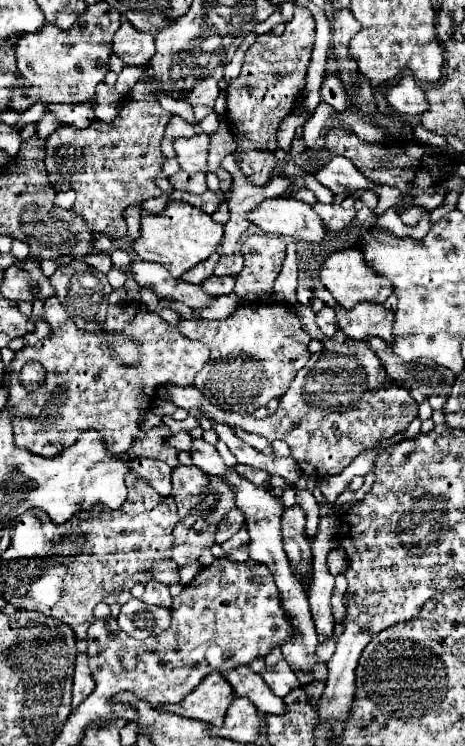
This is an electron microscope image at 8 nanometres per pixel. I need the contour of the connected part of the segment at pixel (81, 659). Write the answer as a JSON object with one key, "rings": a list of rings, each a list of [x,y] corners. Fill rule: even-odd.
{"rings":[[[78,653],[76,657],[76,673],[74,673],[74,693],[72,693],[72,711],[94,691],[94,679],[88,667],[88,655]]]}

